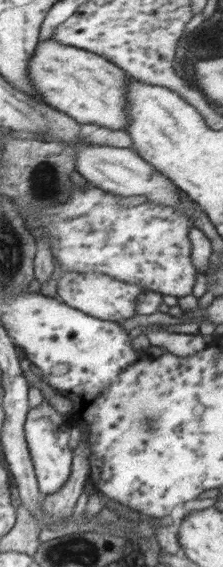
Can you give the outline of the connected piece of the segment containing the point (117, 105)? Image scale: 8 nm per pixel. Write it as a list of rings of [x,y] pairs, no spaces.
[[[47,39],[39,42],[39,48],[35,49],[35,56],[29,59],[29,77],[33,83],[34,90],[46,104],[56,110],[60,110],[71,116],[78,123],[97,123],[99,126],[110,130],[125,130],[128,123],[126,113],[126,87],[131,84],[133,78],[127,76],[123,68],[119,68],[111,61],[95,54],[57,42],[55,39]]]

